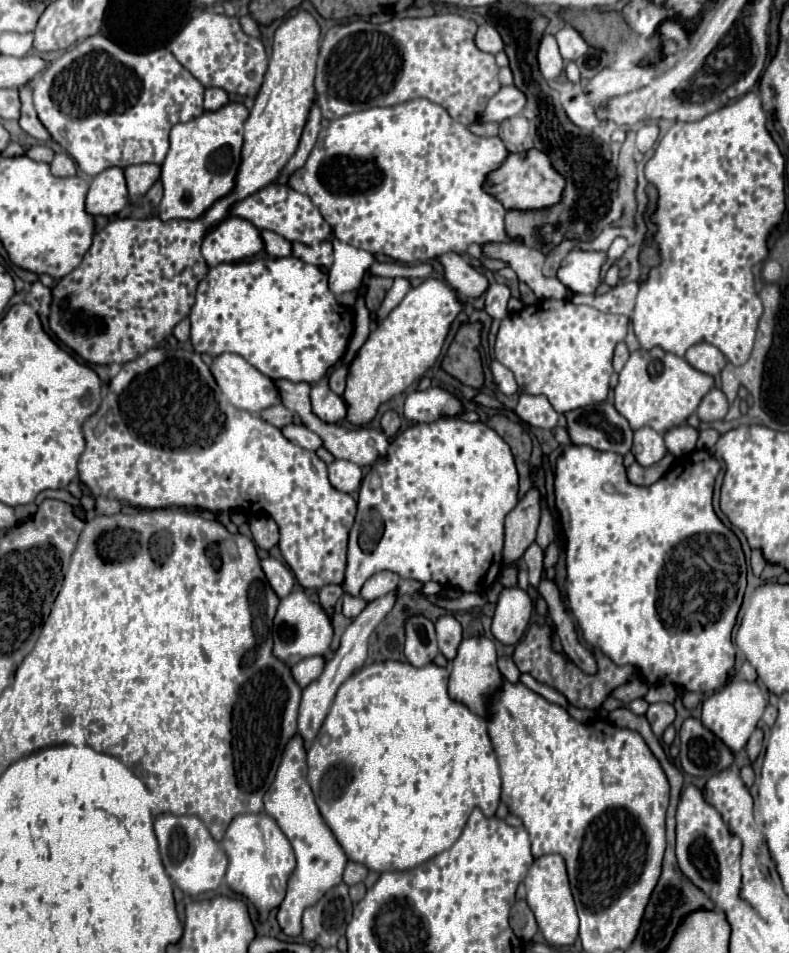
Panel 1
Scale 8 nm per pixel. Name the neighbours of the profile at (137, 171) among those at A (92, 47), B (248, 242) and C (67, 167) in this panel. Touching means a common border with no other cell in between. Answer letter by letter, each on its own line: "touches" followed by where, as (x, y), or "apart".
A: touches (142, 163)
B: apart
C: apart

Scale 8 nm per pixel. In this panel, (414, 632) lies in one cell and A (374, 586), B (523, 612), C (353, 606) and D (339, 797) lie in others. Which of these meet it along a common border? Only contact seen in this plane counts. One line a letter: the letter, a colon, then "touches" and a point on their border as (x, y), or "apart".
A: apart
B: apart
C: apart
D: touches (418, 666)

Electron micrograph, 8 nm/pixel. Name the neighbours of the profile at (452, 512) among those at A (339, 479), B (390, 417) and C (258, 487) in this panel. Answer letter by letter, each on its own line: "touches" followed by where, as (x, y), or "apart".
A: touches (360, 482)
B: touches (398, 433)
C: touches (346, 556)

